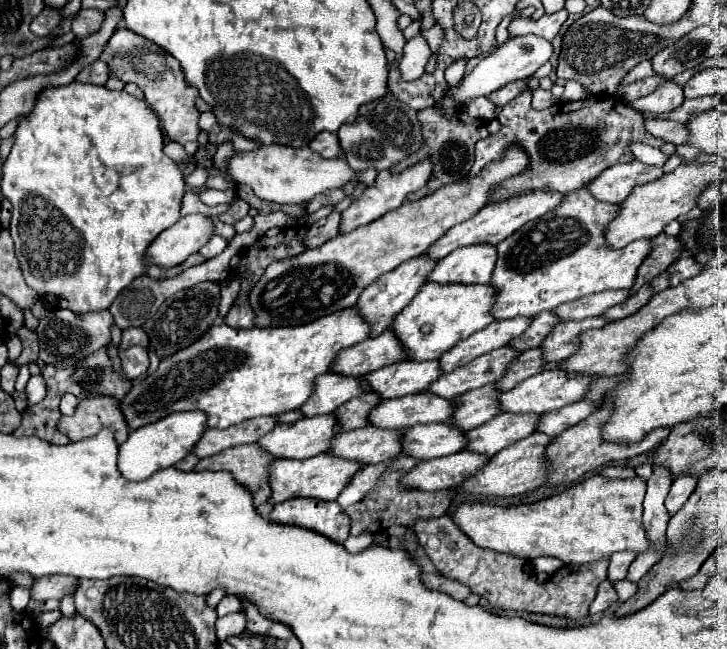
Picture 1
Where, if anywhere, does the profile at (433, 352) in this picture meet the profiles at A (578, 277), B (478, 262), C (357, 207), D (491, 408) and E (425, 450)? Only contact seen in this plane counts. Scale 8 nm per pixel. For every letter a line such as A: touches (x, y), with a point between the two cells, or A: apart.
A: touches (495, 300)
B: touches (457, 282)
C: apart
D: apart
E: apart

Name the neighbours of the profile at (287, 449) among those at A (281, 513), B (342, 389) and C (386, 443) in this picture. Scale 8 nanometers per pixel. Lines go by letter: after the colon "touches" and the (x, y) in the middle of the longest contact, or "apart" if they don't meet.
A: apart
B: touches (319, 414)
C: touches (331, 441)

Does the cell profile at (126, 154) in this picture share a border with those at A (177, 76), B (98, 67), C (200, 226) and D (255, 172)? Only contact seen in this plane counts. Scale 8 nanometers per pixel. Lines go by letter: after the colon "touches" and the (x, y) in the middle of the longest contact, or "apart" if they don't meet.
A: touches (157, 115)
B: touches (89, 83)
C: touches (155, 238)
D: apart

